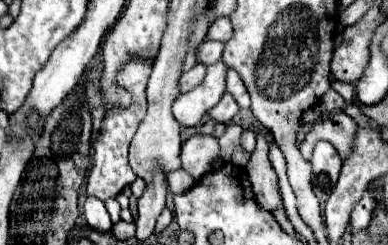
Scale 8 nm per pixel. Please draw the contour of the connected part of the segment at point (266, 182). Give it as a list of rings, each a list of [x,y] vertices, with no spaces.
[[[256,133],[256,149],[248,161],[246,173],[254,187],[256,201],[262,209],[272,211],[272,207],[282,205],[282,195],[278,191],[278,177],[268,161],[268,141],[264,133]]]

